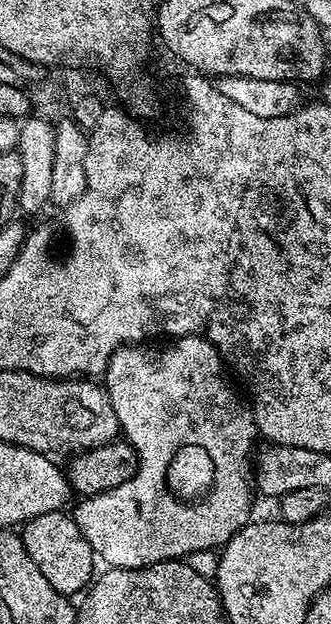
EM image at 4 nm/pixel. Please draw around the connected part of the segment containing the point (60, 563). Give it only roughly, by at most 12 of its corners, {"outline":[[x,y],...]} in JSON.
{"outline":[[66,511],[33,517],[21,535],[49,586],[75,598],[97,557]]}

